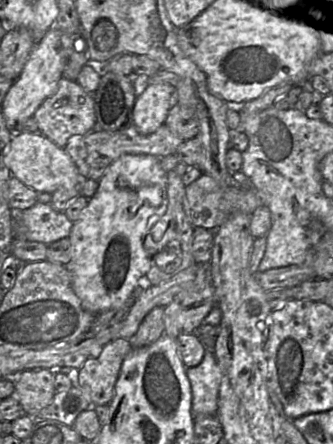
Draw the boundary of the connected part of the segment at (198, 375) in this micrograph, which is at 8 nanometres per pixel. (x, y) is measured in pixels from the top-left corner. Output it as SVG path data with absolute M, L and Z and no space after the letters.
M205 350L202 361L195 367L186 367L192 394L192 412L214 415L218 410L218 394L222 373L215 351Z

